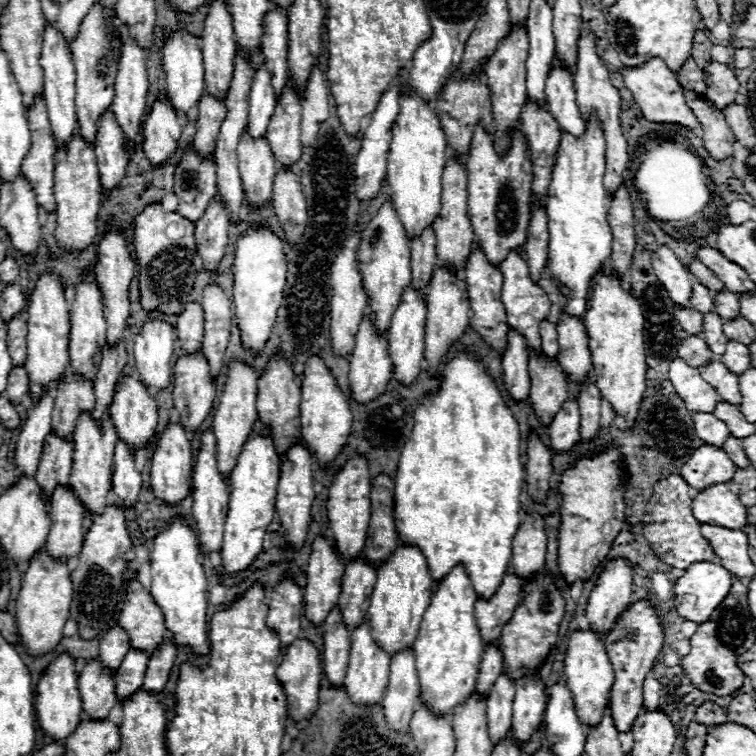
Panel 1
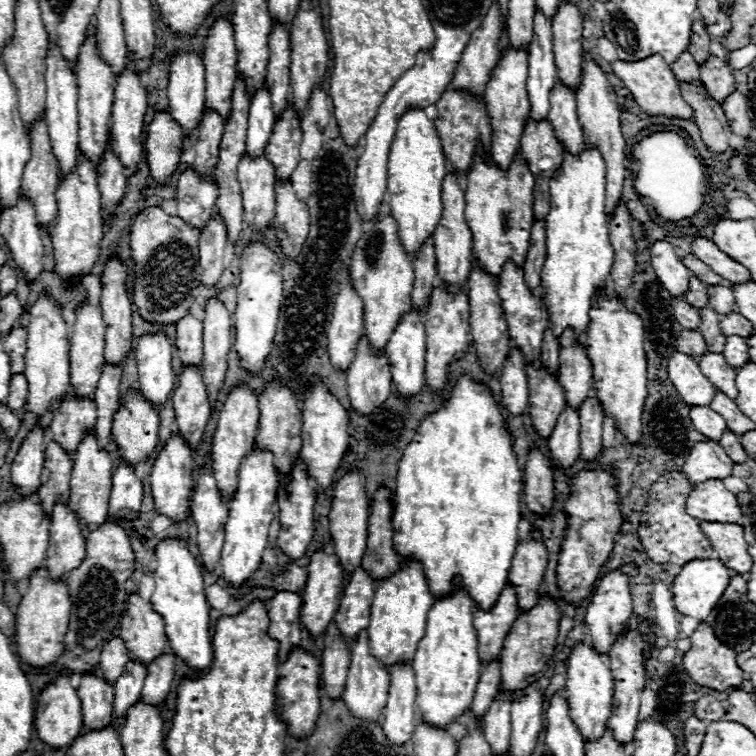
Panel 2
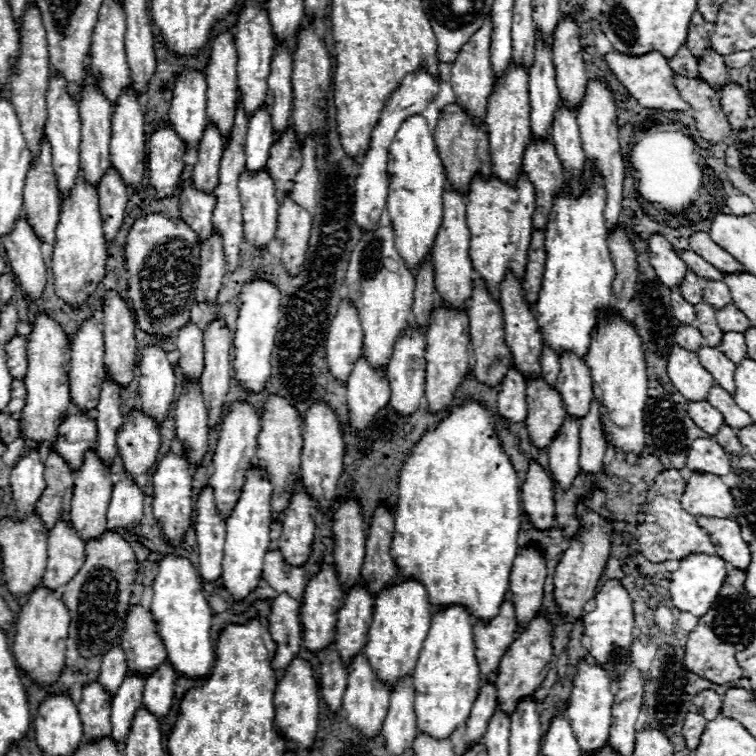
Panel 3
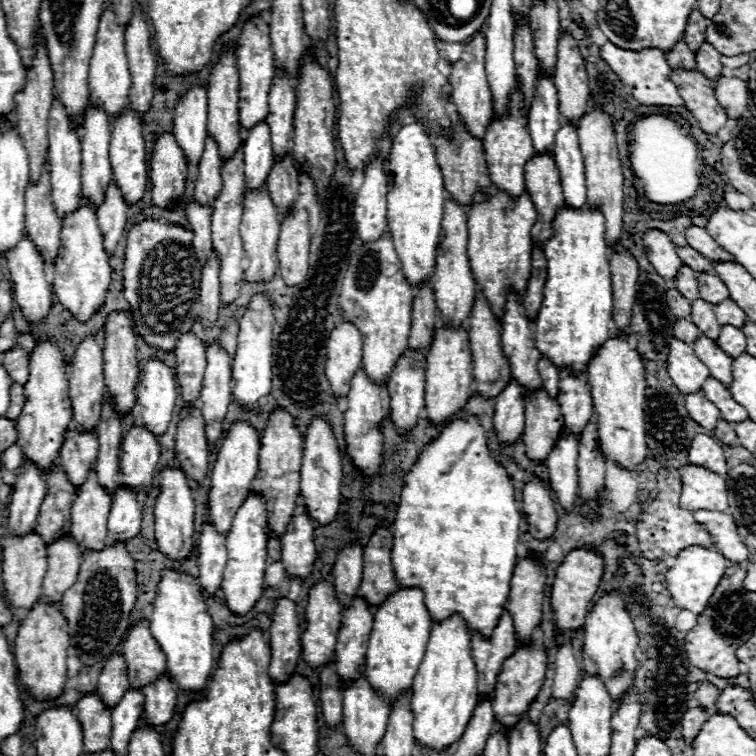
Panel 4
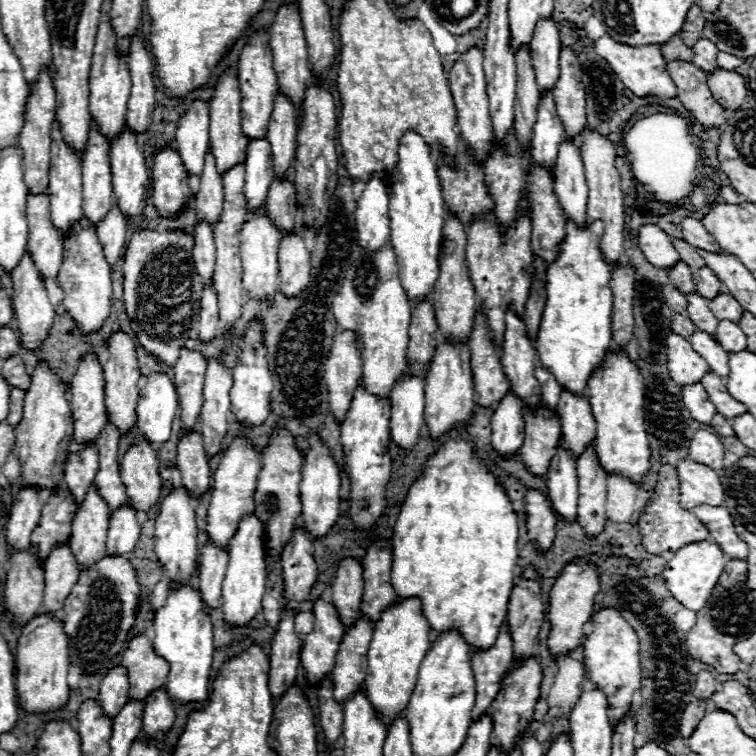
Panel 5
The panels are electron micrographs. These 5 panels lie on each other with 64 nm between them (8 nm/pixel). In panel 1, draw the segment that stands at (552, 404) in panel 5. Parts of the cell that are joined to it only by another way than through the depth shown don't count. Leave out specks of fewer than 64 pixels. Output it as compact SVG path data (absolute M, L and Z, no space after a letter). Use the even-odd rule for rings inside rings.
M542 322L540 324L540 336L542 336L542 352L550 358L556 358L558 356L558 334L556 334L556 324L552 322Z

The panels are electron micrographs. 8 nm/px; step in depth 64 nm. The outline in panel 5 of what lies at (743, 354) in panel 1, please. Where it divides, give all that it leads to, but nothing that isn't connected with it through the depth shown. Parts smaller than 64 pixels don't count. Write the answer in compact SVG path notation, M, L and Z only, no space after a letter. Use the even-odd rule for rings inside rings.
M720 320L716 328L716 338L720 340L726 352L740 352L740 348L746 348L746 334L738 326L738 322Z

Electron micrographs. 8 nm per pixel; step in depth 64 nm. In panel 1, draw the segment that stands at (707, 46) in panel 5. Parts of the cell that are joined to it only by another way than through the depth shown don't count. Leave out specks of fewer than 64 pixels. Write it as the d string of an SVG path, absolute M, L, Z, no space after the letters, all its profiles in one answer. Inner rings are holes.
M712 60L708 68L704 68L704 82L708 84L704 96L712 104L716 104L716 108L724 110L728 104L734 102L738 94L738 80L734 76L734 70L730 70L726 64Z

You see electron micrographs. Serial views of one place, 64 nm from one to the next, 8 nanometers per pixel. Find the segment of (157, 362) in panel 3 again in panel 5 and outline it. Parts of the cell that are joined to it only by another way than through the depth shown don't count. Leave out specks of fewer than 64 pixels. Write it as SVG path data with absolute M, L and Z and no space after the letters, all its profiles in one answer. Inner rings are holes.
M154 372L146 380L136 408L136 428L154 448L160 448L170 440L172 420L178 410L178 394L166 374Z

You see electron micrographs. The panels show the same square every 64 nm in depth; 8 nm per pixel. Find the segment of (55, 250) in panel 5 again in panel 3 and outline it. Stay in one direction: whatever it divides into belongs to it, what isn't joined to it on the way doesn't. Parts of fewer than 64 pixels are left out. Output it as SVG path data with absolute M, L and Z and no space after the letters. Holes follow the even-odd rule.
M46 138L42 140L40 160L36 166L30 166L26 176L24 214L40 242L54 246L56 226L60 222L60 200L52 168L51 148Z

